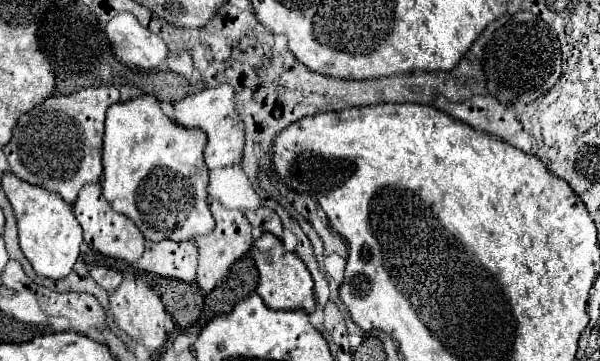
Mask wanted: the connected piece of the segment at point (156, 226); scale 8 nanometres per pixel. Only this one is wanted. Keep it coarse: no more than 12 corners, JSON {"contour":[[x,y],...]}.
{"contour":[[106,113],[102,193],[146,239],[214,231],[206,135]]}

